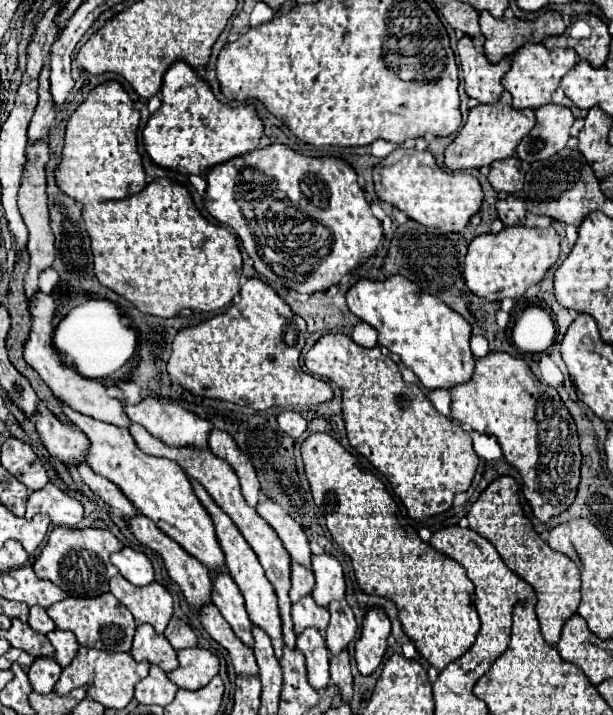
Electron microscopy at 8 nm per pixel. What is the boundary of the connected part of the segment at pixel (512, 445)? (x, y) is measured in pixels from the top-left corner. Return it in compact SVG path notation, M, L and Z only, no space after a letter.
M494 351L476 359L470 381L452 387L450 393L450 417L498 439L504 459L520 471L524 497L542 523L570 507L578 489L582 455L574 419L554 387L538 381L524 359Z

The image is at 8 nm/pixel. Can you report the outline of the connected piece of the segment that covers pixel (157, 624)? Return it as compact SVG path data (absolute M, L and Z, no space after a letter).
M122 575L110 579L110 593L134 615L136 623L148 623L158 635L164 633L172 617L172 597L160 583L150 583L146 587L134 587Z

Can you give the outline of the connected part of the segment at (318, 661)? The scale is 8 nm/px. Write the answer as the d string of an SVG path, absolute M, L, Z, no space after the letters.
M306 629L298 635L296 649L304 653L308 667L308 681L316 691L322 691L330 685L330 651L324 643L324 637L316 629Z

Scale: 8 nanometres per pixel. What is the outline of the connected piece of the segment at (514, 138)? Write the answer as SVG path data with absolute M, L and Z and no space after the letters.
M504 91L498 103L492 105L476 105L468 111L466 123L460 127L456 139L446 147L444 153L444 165L452 171L458 169L472 169L472 167L484 167L492 161L500 161L506 157L512 157L516 153L516 147L520 139L534 127L536 117L530 109L514 109L510 93Z

